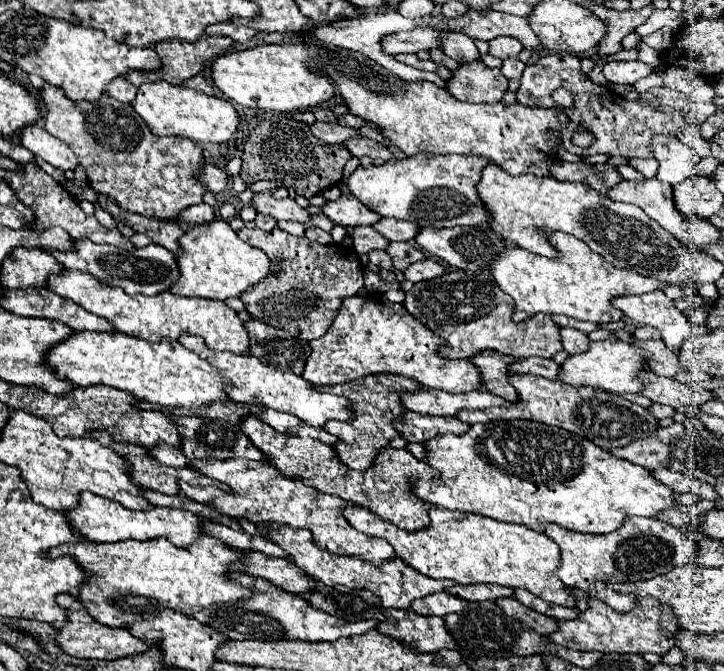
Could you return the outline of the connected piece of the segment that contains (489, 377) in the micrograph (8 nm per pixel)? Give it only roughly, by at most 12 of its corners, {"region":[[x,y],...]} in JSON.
{"region":[[485,350],[471,358],[481,370],[483,386],[517,400],[509,384],[509,366],[517,362],[501,352]]}

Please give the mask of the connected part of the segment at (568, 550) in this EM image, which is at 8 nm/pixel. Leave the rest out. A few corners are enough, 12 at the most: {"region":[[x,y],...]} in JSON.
{"region":[[657,518],[611,534],[547,524],[559,578],[595,582],[637,582],[689,564],[697,546]]}

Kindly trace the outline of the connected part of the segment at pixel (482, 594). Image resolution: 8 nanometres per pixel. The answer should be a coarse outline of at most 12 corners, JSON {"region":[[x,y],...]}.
{"region":[[455,584],[449,594],[479,602],[513,598],[513,590],[495,584]]}

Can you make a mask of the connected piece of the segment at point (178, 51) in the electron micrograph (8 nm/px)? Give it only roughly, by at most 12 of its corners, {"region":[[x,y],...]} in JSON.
{"region":[[203,36],[193,44],[155,46],[161,70],[127,74],[137,88],[165,80],[183,84],[223,56],[233,40]]}

